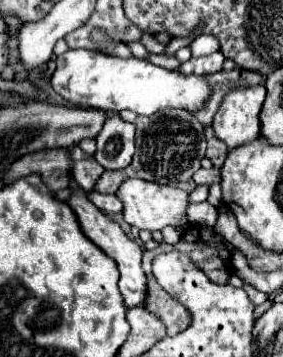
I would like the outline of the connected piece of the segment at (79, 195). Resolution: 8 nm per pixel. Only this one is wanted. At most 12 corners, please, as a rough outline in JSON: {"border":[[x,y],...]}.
{"border":[[72,180],[82,232],[120,270],[128,308],[144,306],[142,248]]}

